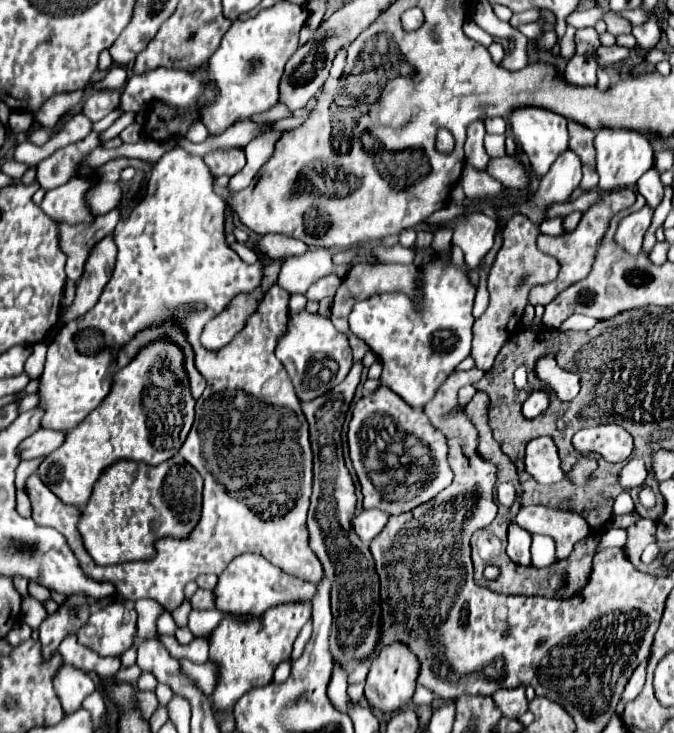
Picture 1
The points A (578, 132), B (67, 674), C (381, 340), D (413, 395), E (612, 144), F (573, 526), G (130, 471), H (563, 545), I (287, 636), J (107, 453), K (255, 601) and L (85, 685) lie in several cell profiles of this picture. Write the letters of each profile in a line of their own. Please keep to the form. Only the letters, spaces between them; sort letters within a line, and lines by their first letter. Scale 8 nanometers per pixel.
A
B L
C D
E
F H
G
I
J
K

